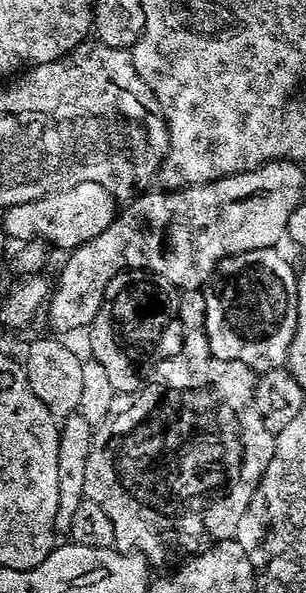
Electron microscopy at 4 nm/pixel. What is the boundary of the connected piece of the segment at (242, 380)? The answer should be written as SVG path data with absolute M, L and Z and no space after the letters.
M205 329L187 330L182 335L182 347L180 352L176 352L176 356L172 356L168 360L164 360L160 364L156 364L153 370L146 375L141 388L133 394L129 399L127 406L114 408L110 411L105 419L96 426L93 431L93 438L91 440L91 451L88 452L87 463L85 465L84 473L84 494L88 501L95 501L100 504L100 508L104 508L104 513L108 515L108 520L112 520L112 528L116 532L114 537L114 546L119 550L127 551L131 554L142 554L146 561L150 563L151 567L158 568L158 566L166 566L162 568L174 568L186 561L187 558L199 553L203 548L215 542L231 541L238 533L238 525L240 524L240 516L244 516L244 512L248 508L248 504L252 500L252 496L256 492L256 488L260 484L260 480L264 476L264 472L268 468L268 464L272 460L272 452L274 451L274 435L268 432L268 428L264 428L264 420L260 420L260 412L256 412L256 404L254 403L254 384L256 381L255 371L248 368L248 364L240 364L236 360L220 360L210 350L210 345L206 339Z

